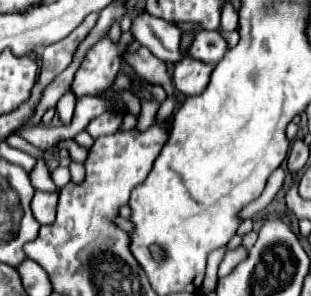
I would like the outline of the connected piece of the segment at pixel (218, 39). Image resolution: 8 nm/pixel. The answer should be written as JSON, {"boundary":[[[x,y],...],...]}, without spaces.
{"boundary":[[[201,30],[199,34],[195,34],[189,56],[201,60],[201,62],[209,62],[215,64],[223,58],[227,50],[227,42],[221,36],[219,30]]]}

